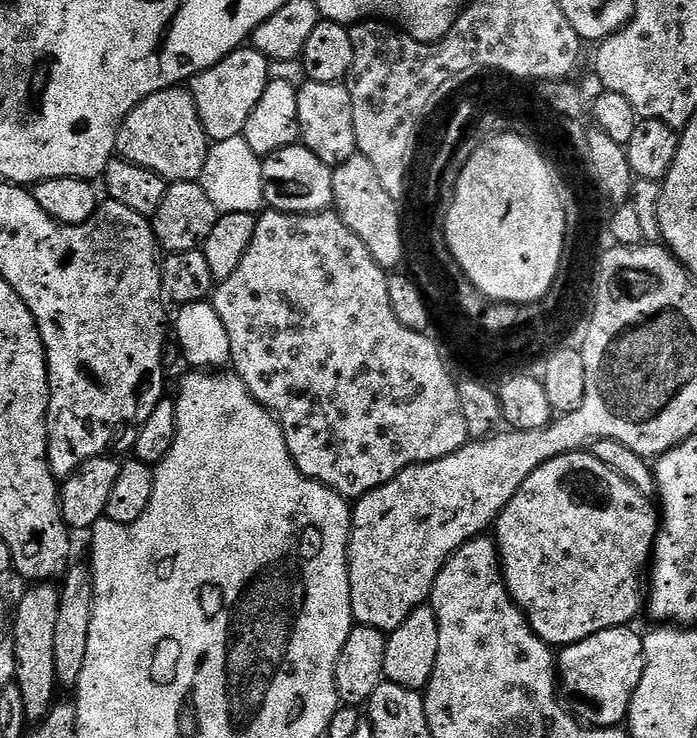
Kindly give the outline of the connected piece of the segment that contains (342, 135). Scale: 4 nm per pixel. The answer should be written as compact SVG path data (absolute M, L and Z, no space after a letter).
M309 80L298 89L298 120L300 140L322 162L335 166L357 155L354 138L354 110L350 106L350 90L347 83L314 82Z

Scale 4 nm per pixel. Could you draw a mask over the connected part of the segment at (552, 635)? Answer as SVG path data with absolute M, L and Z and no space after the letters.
M591 451L567 452L534 470L526 482L510 498L510 502L502 510L494 525L494 539L496 550L500 558L500 566L504 573L504 584L508 587L508 593L512 595L513 602L522 609L524 617L528 619L529 626L549 646L563 646L582 642L582 638L590 638L590 634L598 634L602 630L622 628L633 623L635 618L646 604L646 592L642 587L642 577L649 567L652 559L652 549L656 546L656 529L658 527L658 508L649 497L638 494L626 478L619 476L614 470L610 470Z

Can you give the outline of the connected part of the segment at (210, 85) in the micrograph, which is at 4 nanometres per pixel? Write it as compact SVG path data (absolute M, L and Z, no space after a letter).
M245 46L235 48L229 56L222 58L222 62L192 77L190 91L194 106L198 106L198 118L209 141L244 135L246 118L250 118L254 106L258 106L258 98L262 98L262 90L266 90L268 85L269 63L257 48Z

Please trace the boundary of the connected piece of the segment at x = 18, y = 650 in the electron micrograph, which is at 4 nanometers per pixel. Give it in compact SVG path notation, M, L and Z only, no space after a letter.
M36 582L31 585L32 588L24 597L21 598L17 604L14 604L14 615L10 620L10 632L11 635L16 635L16 640L14 639L14 651L16 653L16 678L15 684L18 686L18 689L22 692L23 705L25 706L26 720L28 722L39 722L46 718L46 714L52 709L53 704L57 703L58 696L58 685L56 683L56 675L54 674L54 626L58 622L58 606L60 605L60 589L55 583L52 582Z

